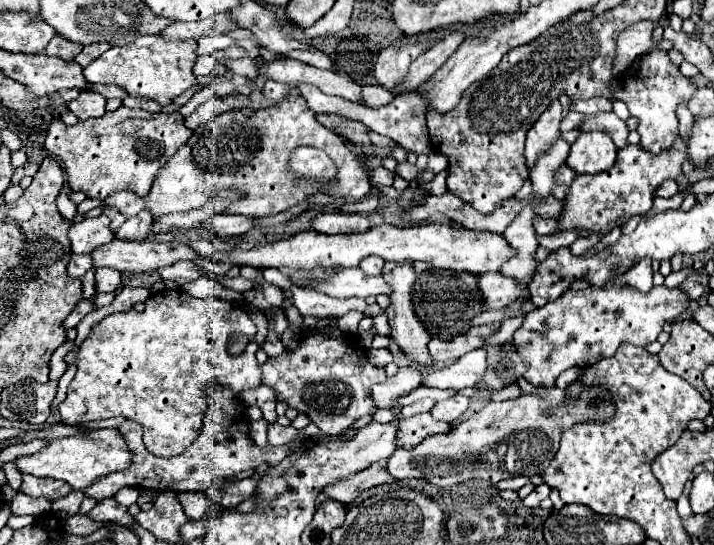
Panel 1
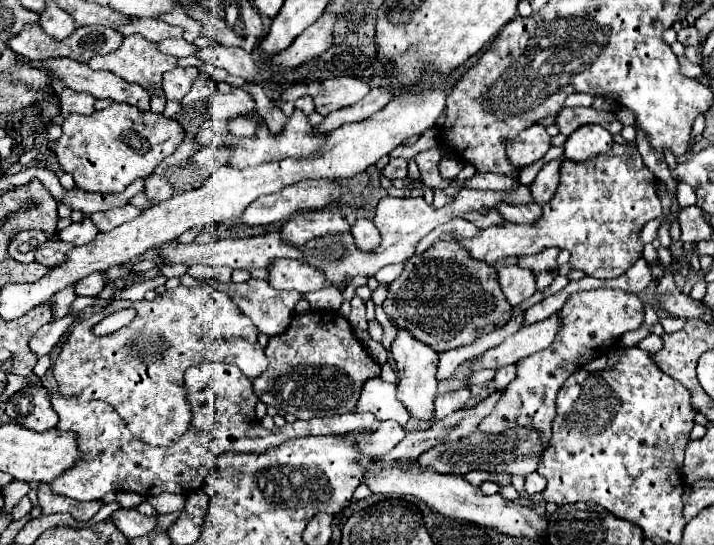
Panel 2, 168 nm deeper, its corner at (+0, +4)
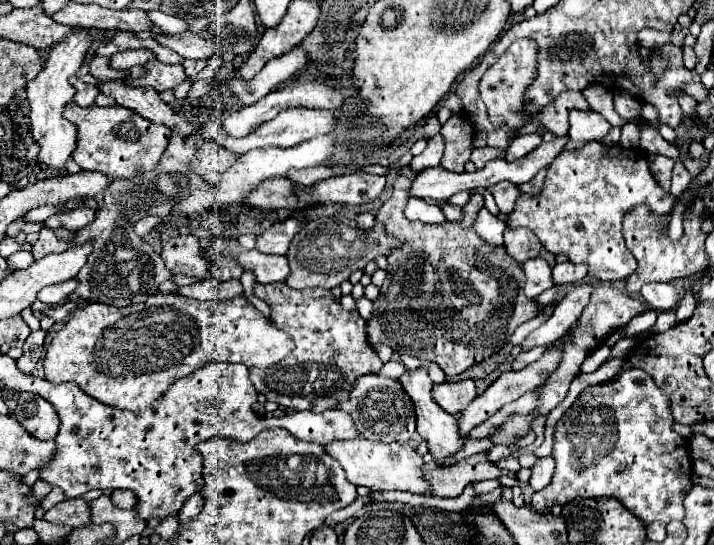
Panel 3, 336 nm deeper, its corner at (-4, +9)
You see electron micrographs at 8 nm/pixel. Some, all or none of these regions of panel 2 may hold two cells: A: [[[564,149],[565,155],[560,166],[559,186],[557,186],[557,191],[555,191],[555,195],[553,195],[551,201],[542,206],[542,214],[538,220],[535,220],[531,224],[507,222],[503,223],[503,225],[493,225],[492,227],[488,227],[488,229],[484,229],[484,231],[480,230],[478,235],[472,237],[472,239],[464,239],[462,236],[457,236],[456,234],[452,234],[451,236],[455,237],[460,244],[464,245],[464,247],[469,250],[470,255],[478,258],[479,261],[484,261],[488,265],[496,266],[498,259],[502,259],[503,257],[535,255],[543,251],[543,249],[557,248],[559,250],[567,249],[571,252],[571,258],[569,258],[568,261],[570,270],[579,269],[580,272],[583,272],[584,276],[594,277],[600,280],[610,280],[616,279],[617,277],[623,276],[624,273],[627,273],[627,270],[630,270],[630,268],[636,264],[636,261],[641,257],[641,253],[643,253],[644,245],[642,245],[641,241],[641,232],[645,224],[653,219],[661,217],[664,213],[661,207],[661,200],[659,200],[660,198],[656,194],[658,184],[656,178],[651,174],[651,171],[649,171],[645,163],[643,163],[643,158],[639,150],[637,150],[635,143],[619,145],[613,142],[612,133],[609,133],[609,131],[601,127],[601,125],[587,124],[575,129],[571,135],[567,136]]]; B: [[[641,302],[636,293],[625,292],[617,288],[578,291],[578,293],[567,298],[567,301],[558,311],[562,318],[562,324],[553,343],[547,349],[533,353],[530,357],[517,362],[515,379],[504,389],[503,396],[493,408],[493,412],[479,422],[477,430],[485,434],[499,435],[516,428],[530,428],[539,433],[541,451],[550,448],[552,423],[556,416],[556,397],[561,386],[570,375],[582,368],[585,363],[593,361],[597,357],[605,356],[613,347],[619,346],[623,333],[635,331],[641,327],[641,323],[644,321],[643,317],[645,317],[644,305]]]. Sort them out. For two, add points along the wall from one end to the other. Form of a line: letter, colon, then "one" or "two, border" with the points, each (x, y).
A: two, border (613, 142), (607, 150), (595, 154), (587, 160), (575, 161), (564, 158)
B: one

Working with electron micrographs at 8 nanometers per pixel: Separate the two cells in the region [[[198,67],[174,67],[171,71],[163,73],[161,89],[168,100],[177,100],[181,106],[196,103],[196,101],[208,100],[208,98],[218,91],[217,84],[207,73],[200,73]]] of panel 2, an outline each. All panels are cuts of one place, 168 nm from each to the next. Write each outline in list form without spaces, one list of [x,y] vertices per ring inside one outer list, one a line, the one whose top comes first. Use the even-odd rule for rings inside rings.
[[[174,67],[171,71],[163,73],[161,80],[161,89],[168,100],[177,100],[181,102],[194,79],[200,75],[198,67]]]
[[[200,73],[194,79],[188,93],[181,99],[181,106],[196,103],[196,101],[208,100],[208,98],[218,91],[217,84],[207,73]]]

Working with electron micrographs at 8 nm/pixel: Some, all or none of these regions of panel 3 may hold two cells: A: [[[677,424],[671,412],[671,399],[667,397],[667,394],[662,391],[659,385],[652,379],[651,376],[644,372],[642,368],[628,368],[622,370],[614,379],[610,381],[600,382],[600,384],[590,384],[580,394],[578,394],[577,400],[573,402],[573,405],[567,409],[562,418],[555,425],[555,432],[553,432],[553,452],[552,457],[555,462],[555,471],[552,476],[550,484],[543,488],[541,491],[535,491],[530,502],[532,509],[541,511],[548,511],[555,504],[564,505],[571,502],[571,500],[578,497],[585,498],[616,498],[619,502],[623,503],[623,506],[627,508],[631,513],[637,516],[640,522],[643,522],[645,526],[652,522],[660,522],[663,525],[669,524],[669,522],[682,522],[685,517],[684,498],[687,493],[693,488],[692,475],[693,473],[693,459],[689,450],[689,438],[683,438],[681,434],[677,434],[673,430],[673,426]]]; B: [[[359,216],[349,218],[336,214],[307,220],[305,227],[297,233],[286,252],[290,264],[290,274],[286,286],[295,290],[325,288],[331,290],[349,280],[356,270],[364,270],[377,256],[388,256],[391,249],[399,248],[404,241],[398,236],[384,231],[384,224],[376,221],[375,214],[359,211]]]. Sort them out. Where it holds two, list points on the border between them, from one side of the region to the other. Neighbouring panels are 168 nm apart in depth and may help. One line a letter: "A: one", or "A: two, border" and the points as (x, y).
A: one
B: two, border (354, 217), (355, 222), (364, 229), (369, 229), (376, 221)

